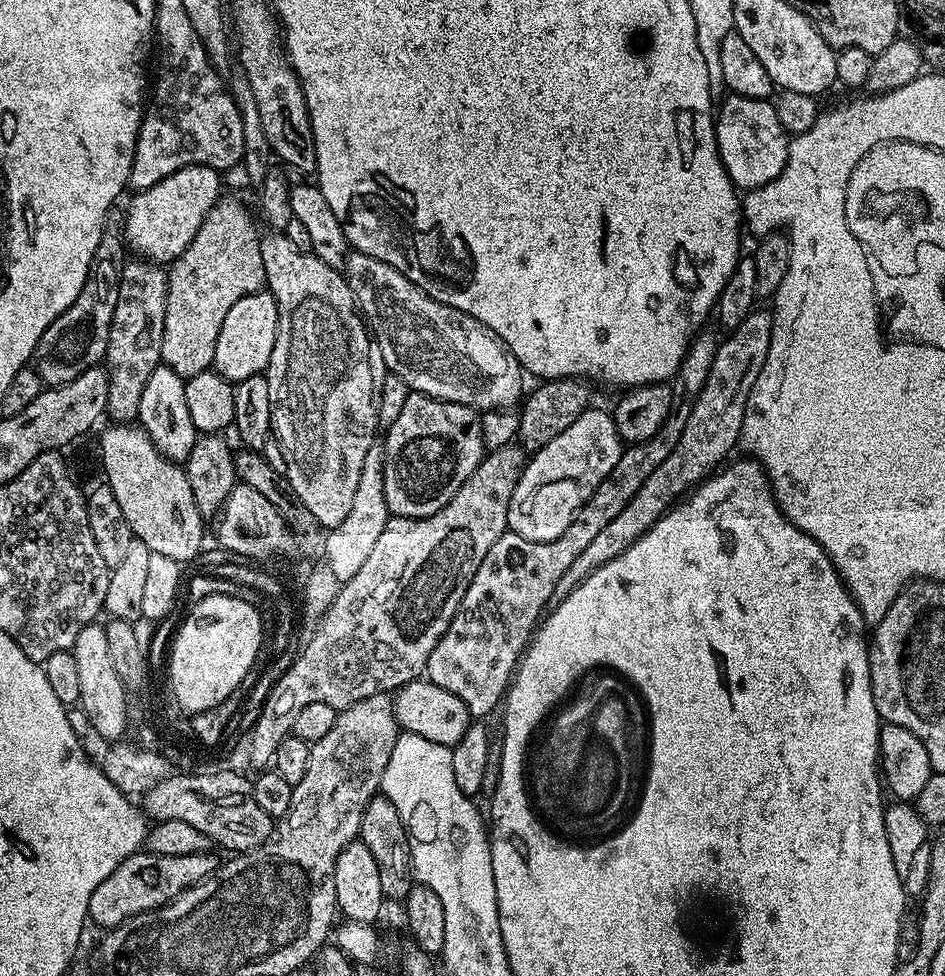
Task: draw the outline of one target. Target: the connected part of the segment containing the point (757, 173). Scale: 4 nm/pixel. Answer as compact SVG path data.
M725 95L719 101L714 123L722 166L737 189L755 190L785 175L790 134L778 122L776 105L771 99Z

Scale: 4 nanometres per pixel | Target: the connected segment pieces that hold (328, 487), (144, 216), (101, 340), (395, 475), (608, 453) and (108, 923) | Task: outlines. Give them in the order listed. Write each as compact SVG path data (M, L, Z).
M280 230L265 231L260 238L262 250L262 266L266 270L266 288L272 293L278 306L278 330L274 338L274 350L270 350L270 362L266 369L268 385L270 386L270 414L272 415L272 436L280 443L282 458L284 459L284 476L294 488L295 494L301 499L302 505L314 514L314 518L324 529L337 528L350 514L350 506L354 503L354 494L358 491L358 477L362 475L362 462L366 462L366 454L372 444L377 443L376 430L381 427L379 422L379 404L382 402L383 380L389 374L388 367L384 364L382 350L372 339L371 331L356 306L356 296L350 290L343 271L326 266L311 252L298 250L294 242Z
M195 164L170 174L170 178L162 178L162 182L154 186L139 189L128 204L128 217L122 227L127 243L131 247L133 244L140 251L137 253L153 264L171 265L183 254L186 246L194 242L198 226L202 226L206 214L210 214L217 200L221 199L220 176L217 169Z
M112 226L105 227L98 242L98 250L92 259L88 281L82 286L72 305L58 318L54 318L54 322L50 322L38 342L34 367L40 375L41 385L55 386L74 382L78 374L97 367L107 357L110 322L116 305L118 266L123 265L126 260L125 241L117 229L116 232Z
M409 391L402 411L394 424L386 428L388 437L382 440L384 445L384 493L386 494L386 506L392 516L405 516L406 518L418 518L429 516L454 494L474 474L474 470L480 465L480 461L486 455L484 439L482 438L482 426L480 416L476 409L467 408L458 402L446 402L436 400L432 396L424 396L420 392Z
M589 406L567 430L562 430L558 438L550 438L542 450L531 453L530 459L524 465L524 472L514 486L514 494L508 507L508 531L522 534L530 542L554 542L570 526L576 512L598 490L602 478L618 466L618 458L622 451L622 441L616 424L612 420L612 412Z
M141 850L135 856L126 858L114 874L108 875L100 881L97 888L92 889L90 902L86 906L86 916L100 927L100 930L116 928L122 922L126 922L131 916L137 916L143 912L149 912L155 908L161 908L163 904L169 904L178 894L182 894L187 888L193 888L205 878L211 876L218 867L218 860L208 852L198 854L182 854L179 858L166 858L155 856L153 852Z

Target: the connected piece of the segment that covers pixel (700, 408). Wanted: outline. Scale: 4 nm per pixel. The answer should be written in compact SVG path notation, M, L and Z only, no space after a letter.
M753 310L738 327L725 335L728 336L725 340L721 339L717 343L714 362L710 362L710 374L706 374L702 394L698 394L694 410L690 410L690 418L686 418L686 427L682 430L682 438L678 438L678 446L670 450L670 455L662 463L654 466L650 478L646 478L646 482L638 486L638 494L634 494L634 498L626 502L618 518L613 518L596 535L594 542L590 542L590 546L586 546L586 550L582 550L582 554L574 558L574 563L566 569L566 574L558 578L558 586L554 586L554 597L570 595L590 573L618 558L618 554L625 552L642 533L650 530L650 526L654 526L658 518L665 516L673 504L687 496L700 481L713 475L729 459L728 451L740 444L746 402L766 362L772 337L771 311L760 311Z

